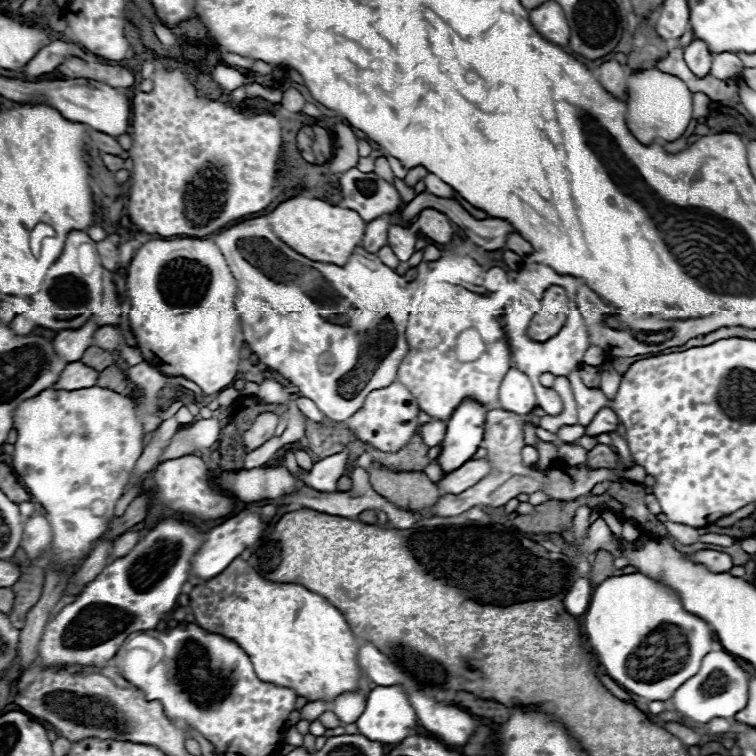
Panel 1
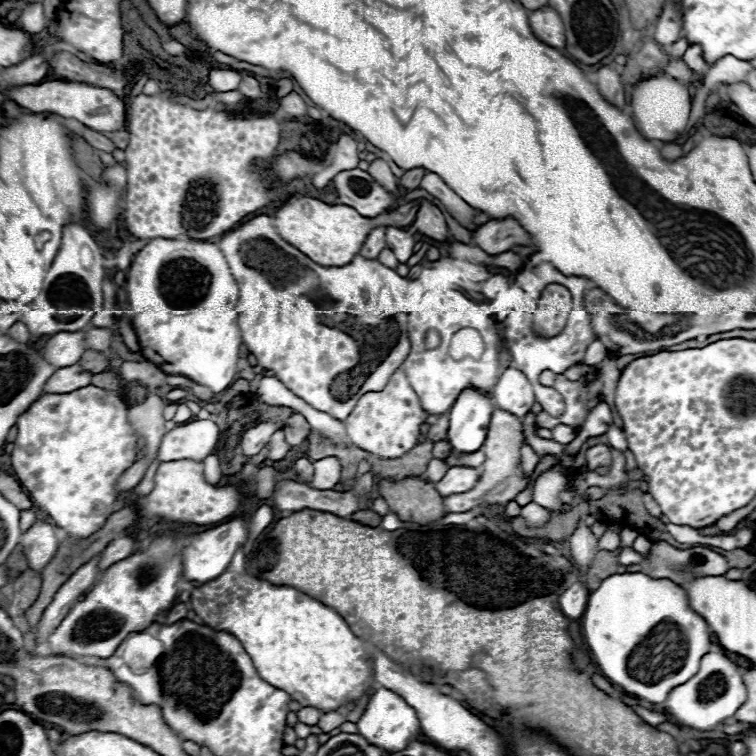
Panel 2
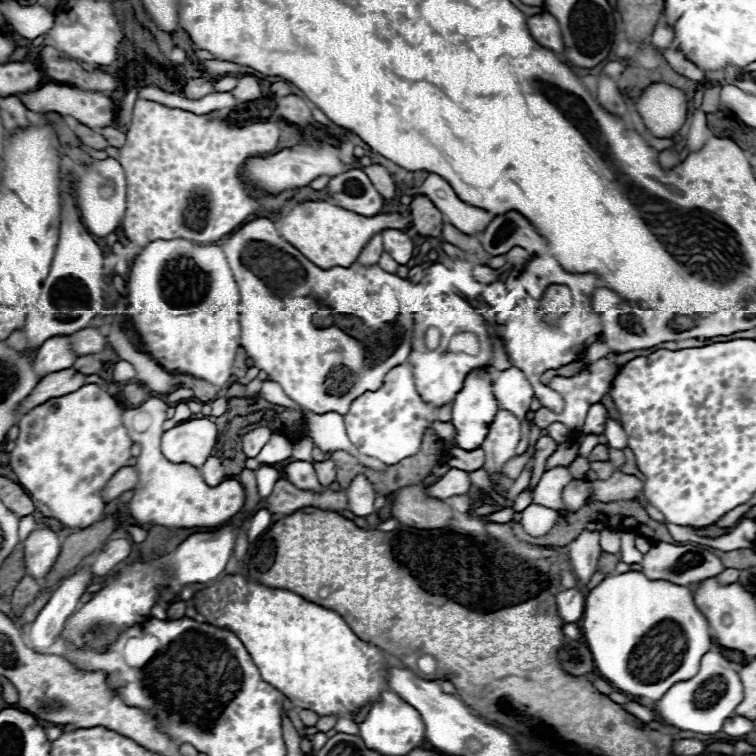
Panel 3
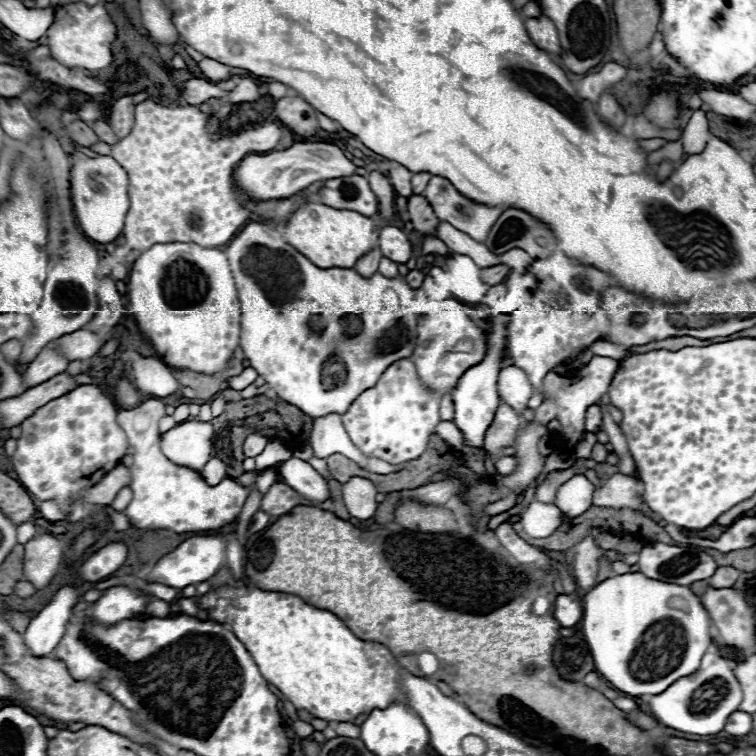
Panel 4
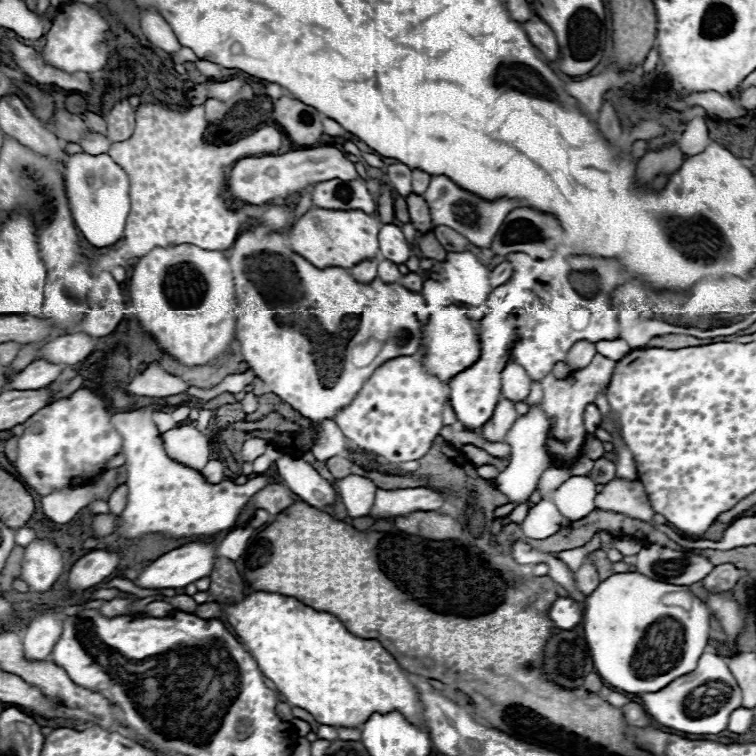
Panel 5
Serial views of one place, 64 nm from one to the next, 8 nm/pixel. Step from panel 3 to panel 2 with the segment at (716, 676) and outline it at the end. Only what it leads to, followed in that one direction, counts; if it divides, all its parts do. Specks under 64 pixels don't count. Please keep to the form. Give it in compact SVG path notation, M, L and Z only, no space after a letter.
M708 652L702 658L700 672L694 678L690 678L688 682L676 686L668 694L666 712L670 712L668 720L678 724L678 726L710 732L710 730L716 730L720 724L724 724L724 720L732 718L734 712L744 702L746 702L746 688L742 682L740 668L730 658L726 658L724 654Z

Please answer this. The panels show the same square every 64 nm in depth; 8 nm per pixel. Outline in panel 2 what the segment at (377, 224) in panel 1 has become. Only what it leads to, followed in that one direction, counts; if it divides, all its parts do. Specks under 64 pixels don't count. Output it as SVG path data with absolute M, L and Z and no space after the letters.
M380 226L380 228L374 228L374 230L368 234L368 238L366 238L366 242L364 242L362 250L360 250L360 256L362 256L362 258L374 260L374 258L378 258L380 250L386 248L386 242L384 242L384 230L386 230L386 228Z

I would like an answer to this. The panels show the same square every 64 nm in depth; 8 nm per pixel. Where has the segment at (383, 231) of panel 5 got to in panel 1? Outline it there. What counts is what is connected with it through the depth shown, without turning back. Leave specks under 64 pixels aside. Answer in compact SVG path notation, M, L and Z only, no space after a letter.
M390 226L388 230L388 246L394 250L394 254L400 258L400 262L406 262L416 250L416 236L402 226Z

